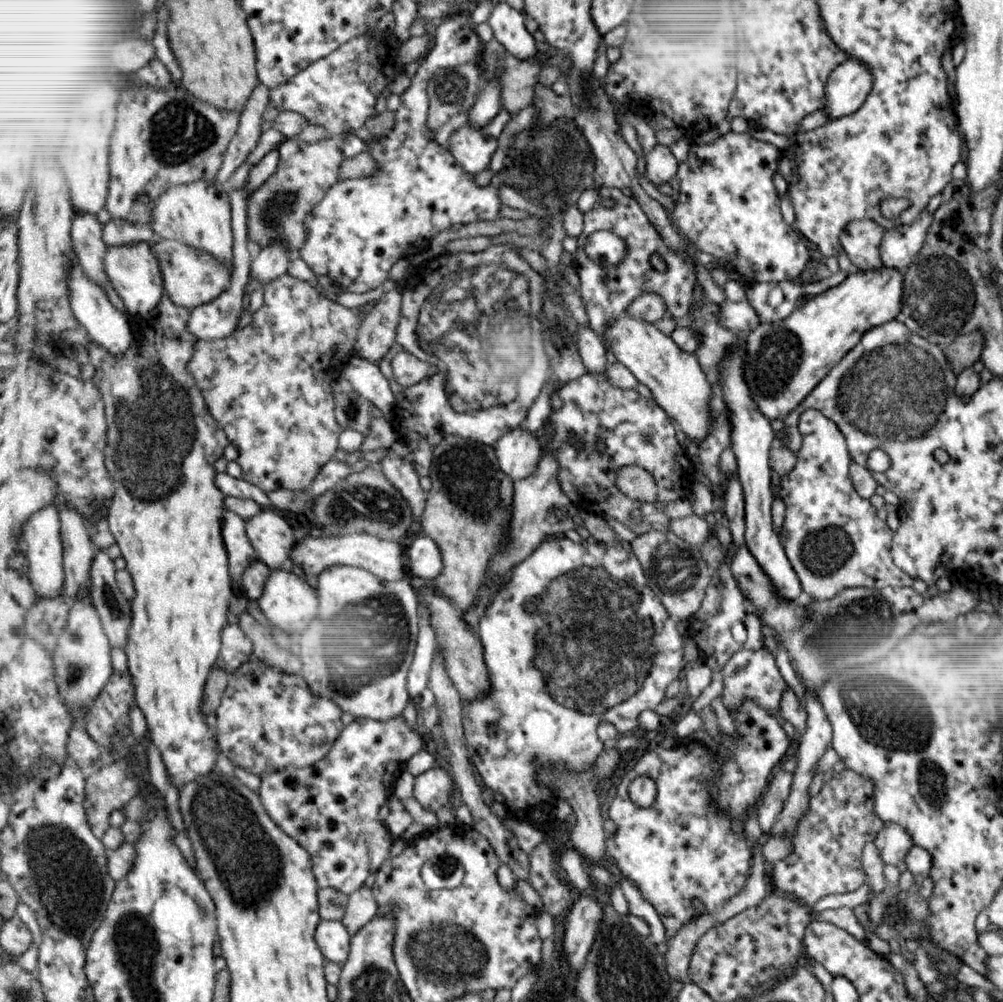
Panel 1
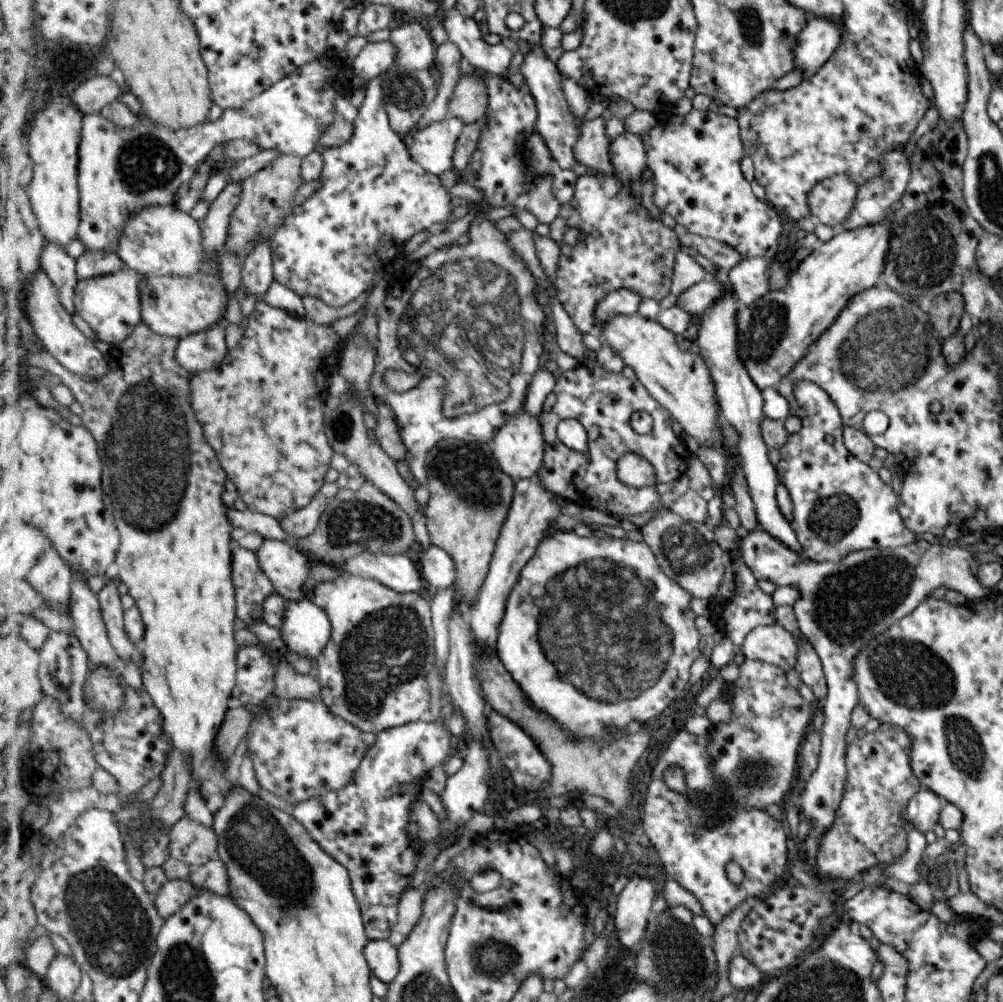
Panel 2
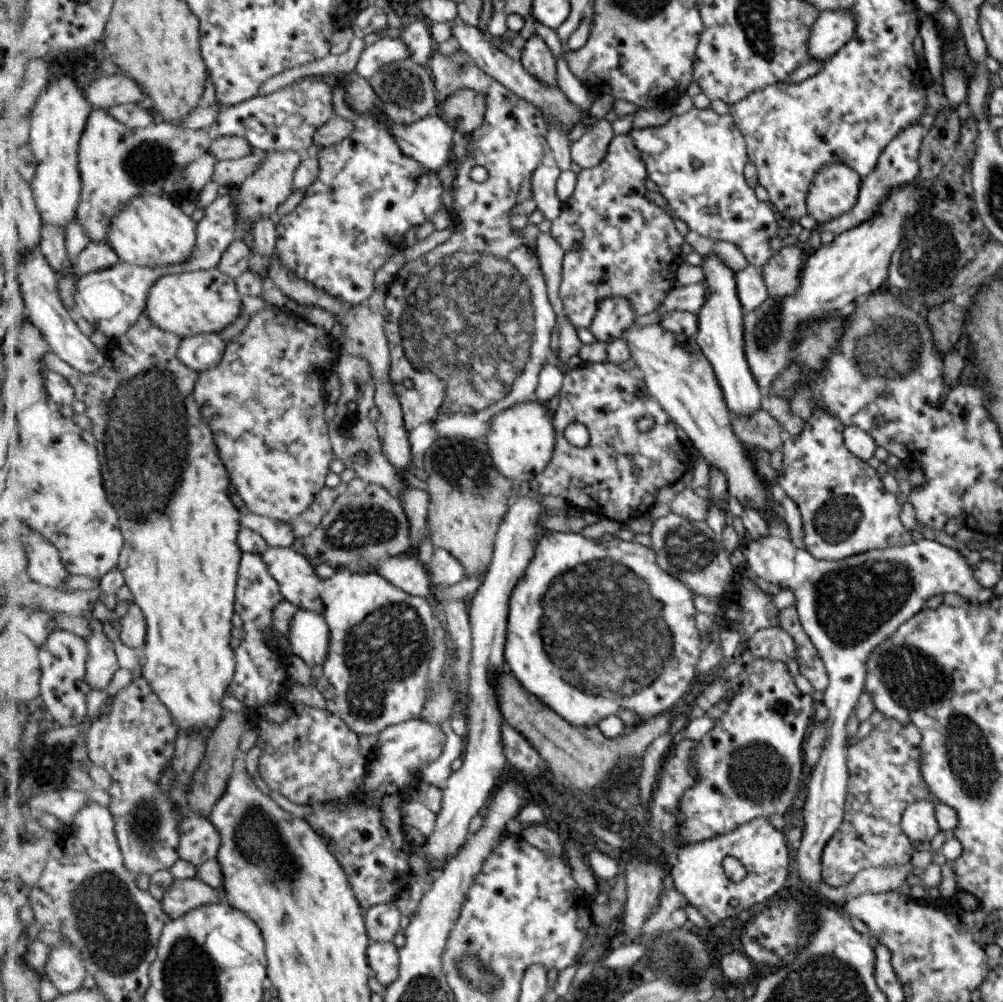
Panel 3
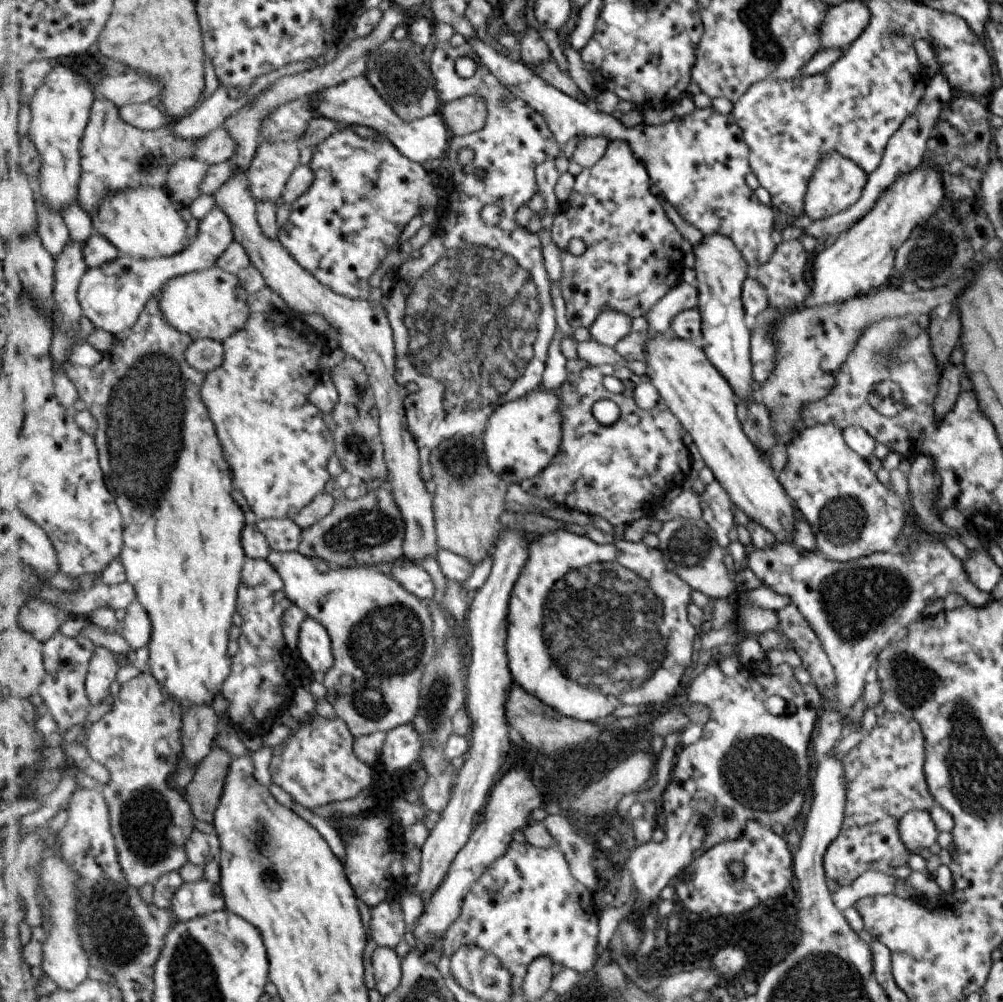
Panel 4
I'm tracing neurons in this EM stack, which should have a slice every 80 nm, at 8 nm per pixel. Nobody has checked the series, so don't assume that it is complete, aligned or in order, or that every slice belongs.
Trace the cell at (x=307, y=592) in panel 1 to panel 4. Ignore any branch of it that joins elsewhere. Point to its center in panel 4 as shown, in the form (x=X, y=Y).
(x=315, y=646)

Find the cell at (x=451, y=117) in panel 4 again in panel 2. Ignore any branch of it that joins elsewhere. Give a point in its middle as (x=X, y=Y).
(x=471, y=102)

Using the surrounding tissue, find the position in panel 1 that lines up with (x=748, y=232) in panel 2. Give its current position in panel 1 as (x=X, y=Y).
(x=775, y=259)

